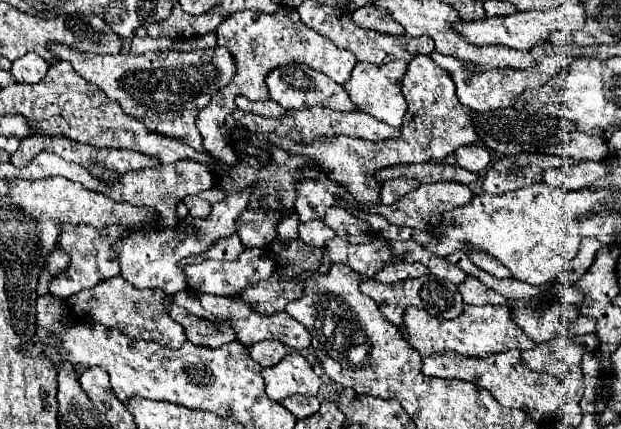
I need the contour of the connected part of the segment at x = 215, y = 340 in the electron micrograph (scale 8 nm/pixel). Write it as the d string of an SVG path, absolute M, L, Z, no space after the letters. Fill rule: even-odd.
M172 304L170 306L170 316L184 326L184 332L190 342L200 344L200 346L210 346L218 348L222 344L228 344L236 338L236 332L232 328L230 320L204 320L200 316L190 314L188 310Z

